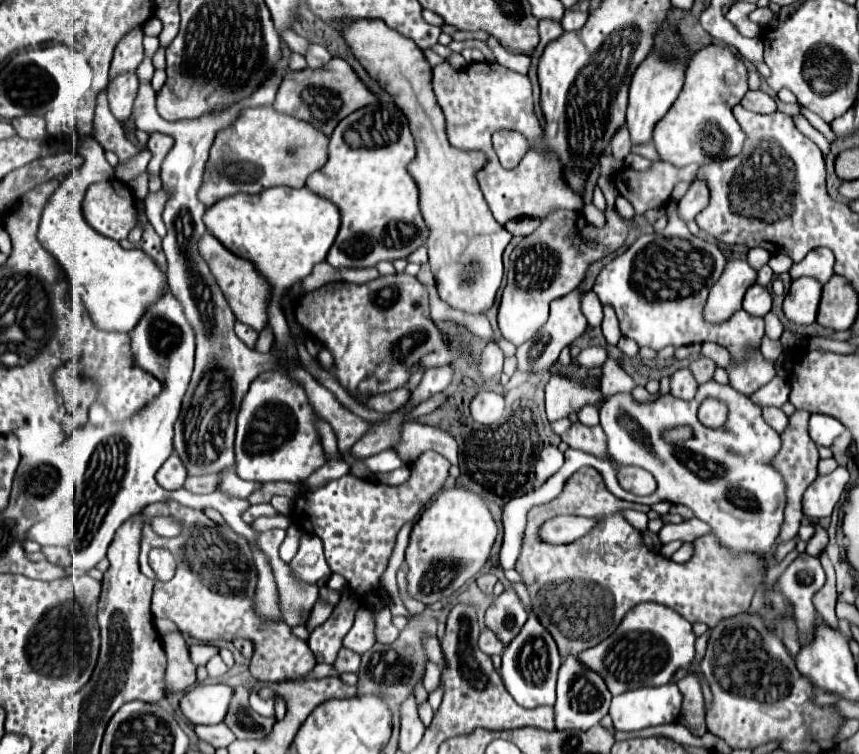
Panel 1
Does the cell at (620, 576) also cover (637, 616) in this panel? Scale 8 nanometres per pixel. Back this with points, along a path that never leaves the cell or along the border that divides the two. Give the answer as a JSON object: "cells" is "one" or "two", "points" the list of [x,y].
{"cells":"two","points":[[592,647],[612,635],[616,627],[621,623],[624,615],[632,607],[640,603],[654,602],[665,605],[682,615],[691,625]]}

